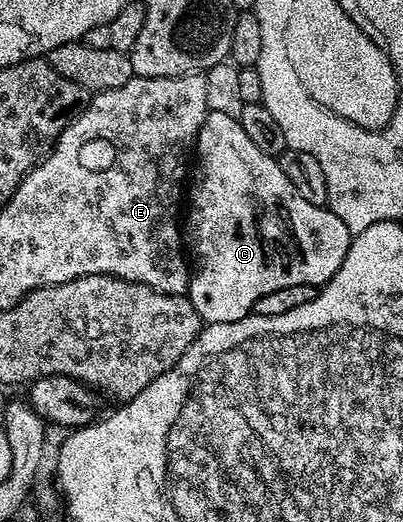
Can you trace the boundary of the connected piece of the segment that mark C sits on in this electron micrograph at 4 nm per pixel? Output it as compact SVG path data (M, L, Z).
M225 112L208 113L205 124L201 124L201 132L195 140L193 150L196 155L199 153L199 179L196 180L195 187L192 190L190 187L189 190L189 202L191 198L189 246L190 249L191 246L195 249L195 262L193 258L193 273L189 278L186 297L191 299L193 308L199 313L199 317L204 323L242 323L254 311L257 300L261 300L261 296L269 296L269 292L277 292L277 288L293 288L293 284L309 284L319 288L338 272L351 247L353 236L349 232L349 228L345 228L341 216L337 216L327 206L309 204L309 200L305 200L305 196L301 196L301 192L297 192L297 188L293 188L293 180L289 180L289 176L285 176L285 172L281 172L278 157L261 152L261 148L257 148L257 144L253 144L253 140L249 140L249 135L245 133L245 128L241 128L238 118L225 116Z

